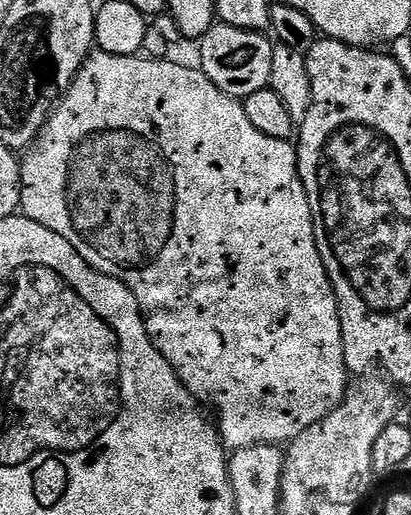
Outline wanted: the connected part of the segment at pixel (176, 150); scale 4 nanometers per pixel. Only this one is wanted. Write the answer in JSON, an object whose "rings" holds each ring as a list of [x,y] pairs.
{"rings":[[[102,52],[92,53],[79,69],[79,75],[73,80],[73,84],[68,88],[67,93],[63,95],[59,105],[51,111],[51,117],[48,118],[42,134],[35,139],[35,145],[26,151],[25,157],[27,159],[25,157],[22,159],[19,168],[21,172],[19,210],[22,217],[49,228],[49,232],[57,232],[57,236],[65,236],[65,240],[69,240],[69,244],[73,244],[73,248],[77,248],[80,256],[93,269],[100,270],[102,274],[107,274],[111,278],[120,278],[133,292],[133,296],[137,296],[137,304],[143,313],[143,319],[147,325],[147,335],[151,338],[151,342],[163,353],[165,360],[169,360],[169,364],[179,371],[180,380],[186,384],[194,398],[199,399],[200,403],[206,404],[208,407],[211,405],[219,413],[217,429],[219,437],[223,439],[223,445],[228,451],[249,448],[250,446],[290,444],[294,438],[301,436],[301,432],[305,432],[305,428],[313,428],[313,424],[325,420],[325,416],[329,416],[329,412],[336,410],[343,403],[343,398],[349,389],[349,381],[347,382],[349,371],[345,364],[345,348],[341,336],[339,305],[335,299],[335,289],[329,280],[325,264],[321,260],[321,252],[317,248],[313,212],[309,208],[309,196],[299,179],[299,151],[294,141],[277,140],[273,136],[265,136],[265,132],[260,132],[249,120],[249,116],[245,116],[242,101],[221,92],[221,88],[217,88],[217,84],[213,84],[213,80],[209,80],[209,76],[205,76],[202,69],[196,68],[194,65],[192,65],[193,67],[182,66],[179,62],[171,61],[146,56],[113,56]]]}

